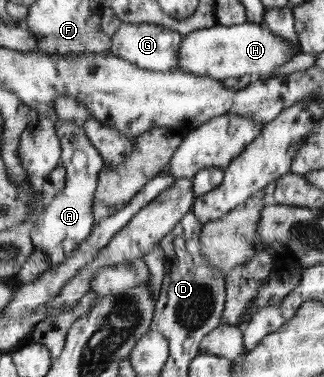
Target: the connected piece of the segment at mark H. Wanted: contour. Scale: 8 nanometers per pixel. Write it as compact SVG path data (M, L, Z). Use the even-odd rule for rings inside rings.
M247 22L235 26L216 25L213 28L204 28L190 32L180 41L177 52L179 70L220 80L244 75L266 77L301 52L300 46L291 46L289 40L272 33L263 23L258 25Z

